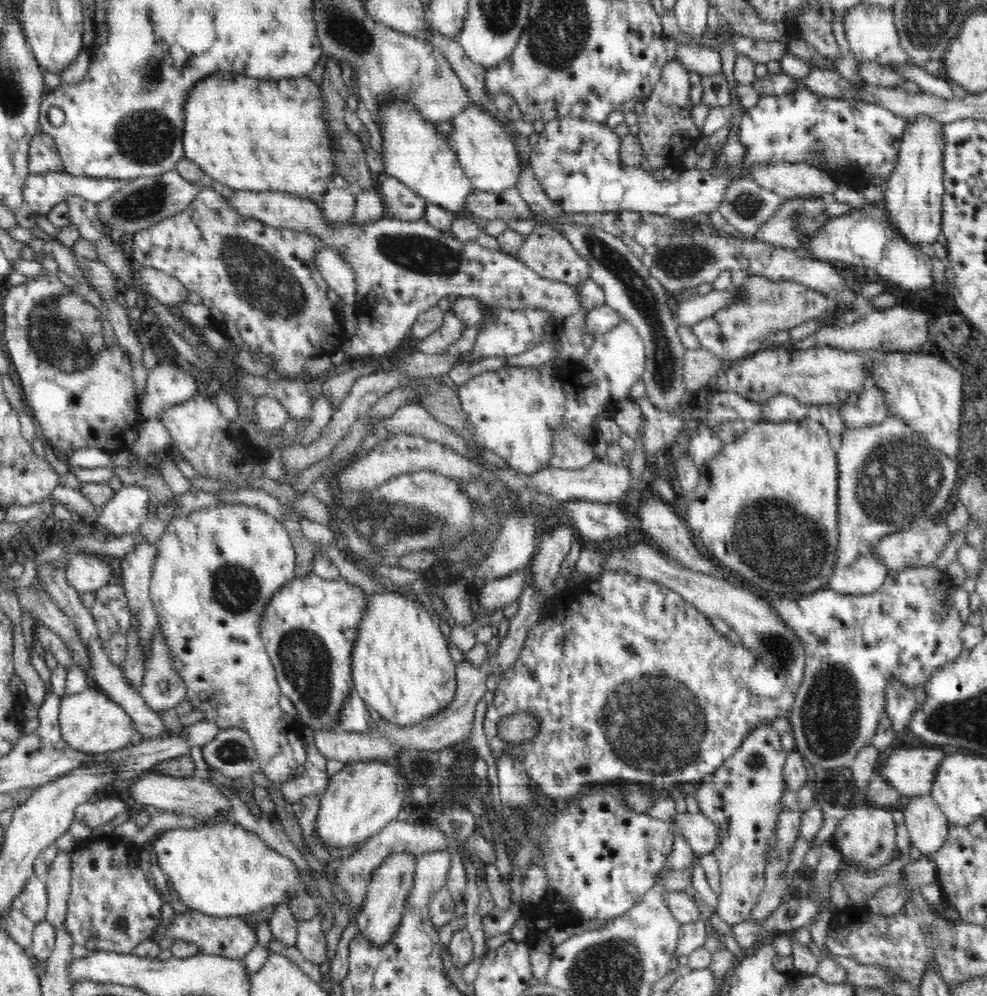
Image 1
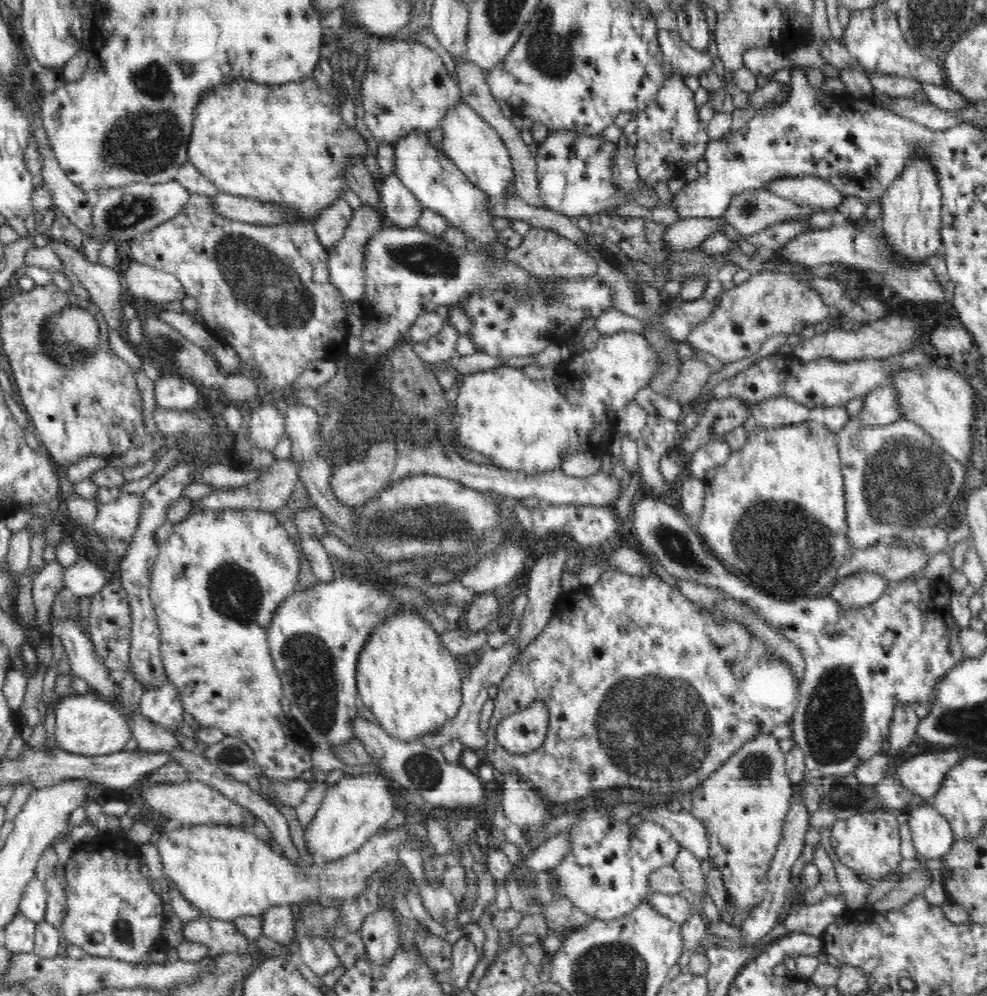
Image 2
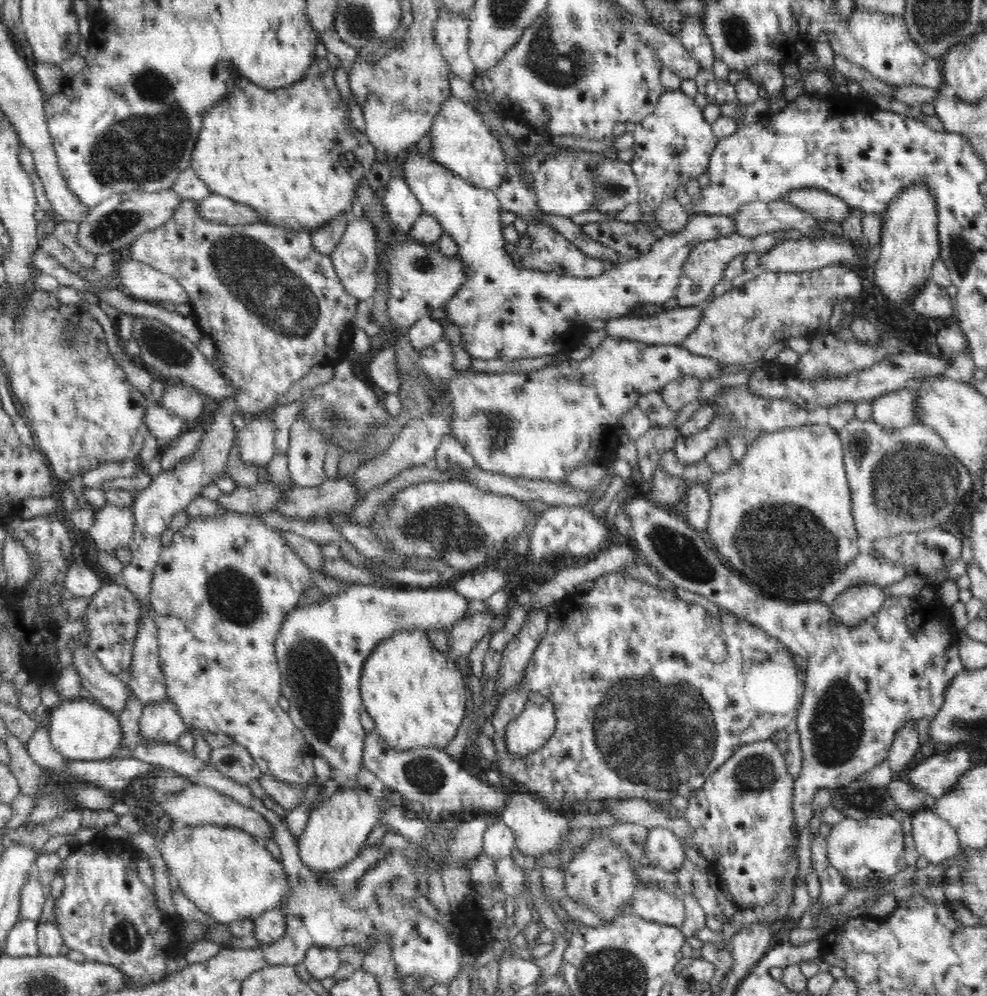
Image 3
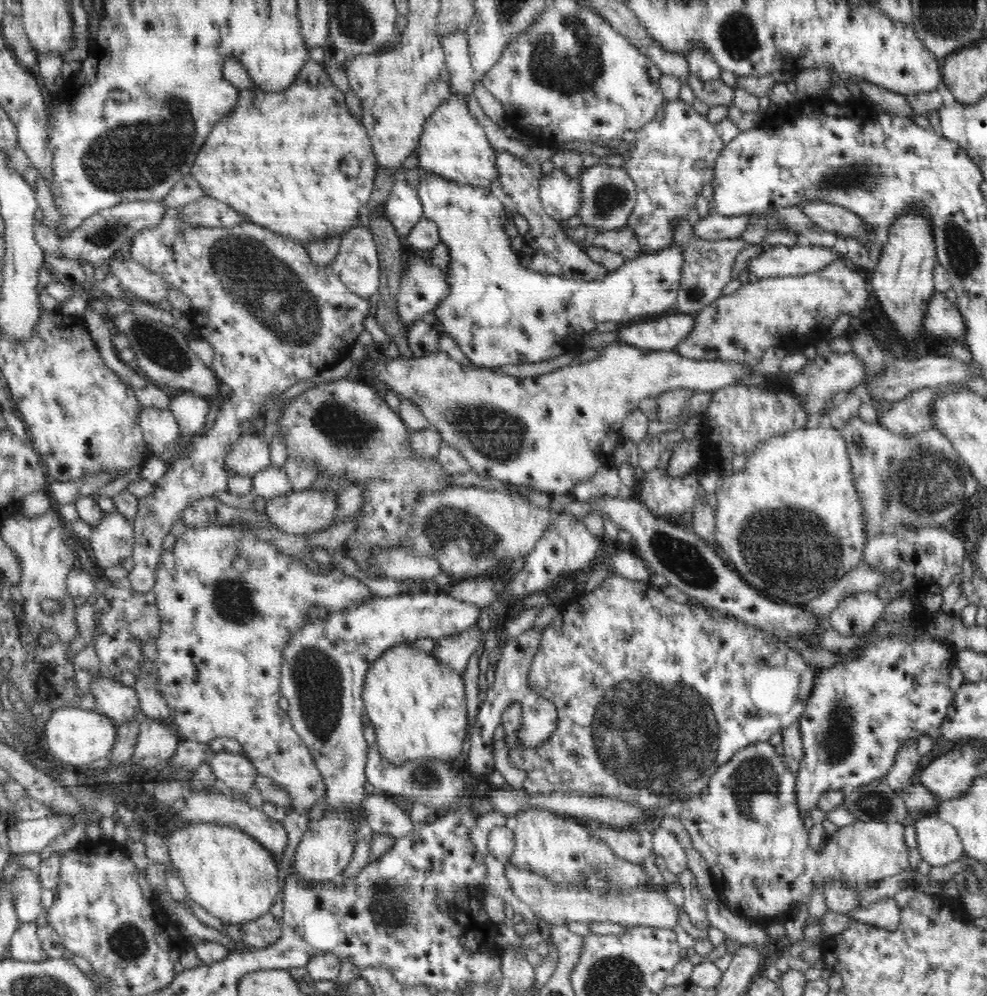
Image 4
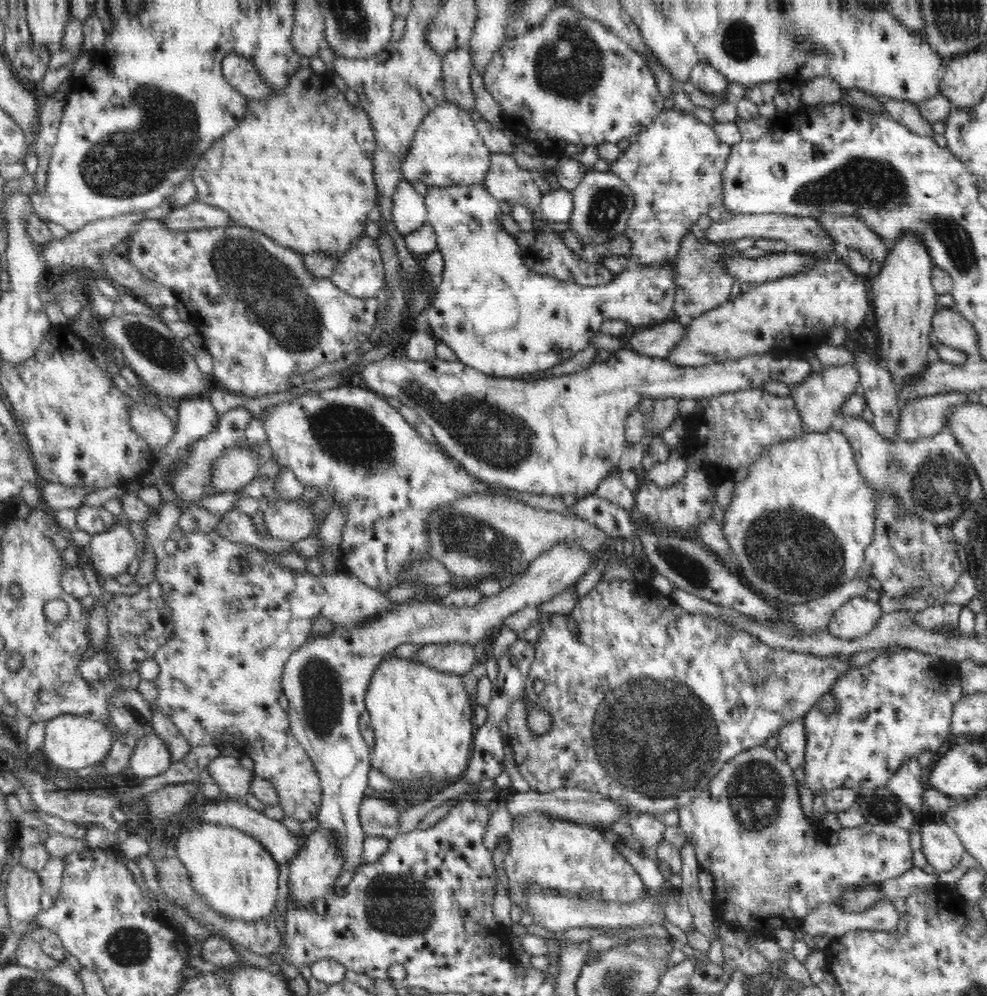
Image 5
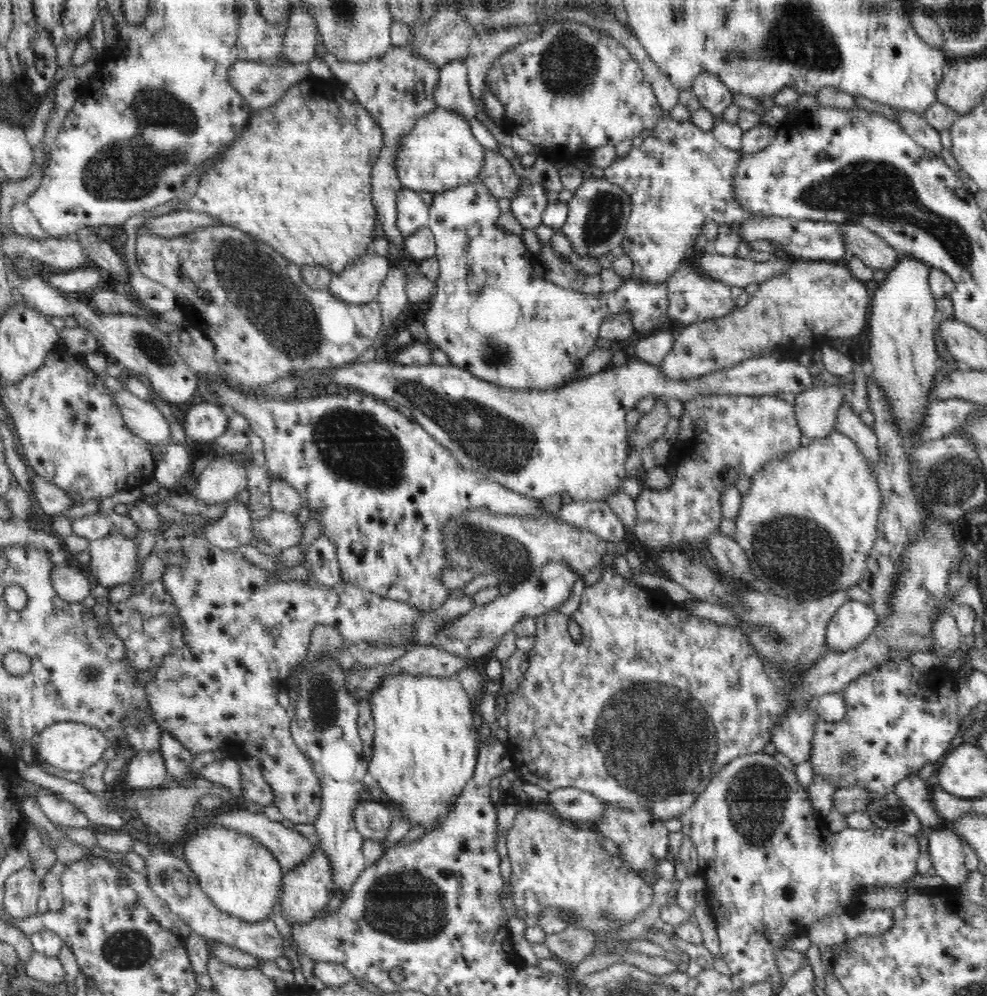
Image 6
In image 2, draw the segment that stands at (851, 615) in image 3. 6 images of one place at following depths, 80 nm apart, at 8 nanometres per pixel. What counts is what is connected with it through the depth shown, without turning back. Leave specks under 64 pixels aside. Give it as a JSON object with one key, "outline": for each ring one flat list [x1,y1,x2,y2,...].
{"outline":[[860,571,844,577,831,585,829,596,844,609,874,606,885,594,887,582,882,575,872,571]]}

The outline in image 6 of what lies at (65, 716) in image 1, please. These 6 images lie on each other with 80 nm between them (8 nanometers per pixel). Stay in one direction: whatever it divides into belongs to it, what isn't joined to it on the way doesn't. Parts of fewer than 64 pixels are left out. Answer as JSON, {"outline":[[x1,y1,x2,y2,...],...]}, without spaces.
{"outline":[[55,722,39,732,35,738,34,753,40,759,66,772,84,772,98,760,103,760,104,752,113,742,104,736,100,729,81,722]]}

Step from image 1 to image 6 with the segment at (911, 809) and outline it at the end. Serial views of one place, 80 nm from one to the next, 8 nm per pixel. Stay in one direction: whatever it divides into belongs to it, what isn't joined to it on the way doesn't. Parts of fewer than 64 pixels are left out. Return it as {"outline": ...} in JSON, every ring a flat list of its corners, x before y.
{"outline":[[946,825,942,830,930,830,928,837,928,854,936,875,944,880,946,886,960,888,968,880,970,871,965,866,965,853,961,839]]}

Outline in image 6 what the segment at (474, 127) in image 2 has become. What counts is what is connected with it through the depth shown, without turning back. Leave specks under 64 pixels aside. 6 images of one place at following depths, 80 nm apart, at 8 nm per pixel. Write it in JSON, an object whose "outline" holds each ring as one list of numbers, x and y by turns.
{"outline":[[438,107,418,118,413,130,400,140,394,168,402,187,439,193,477,180,484,166,484,150,462,115]]}

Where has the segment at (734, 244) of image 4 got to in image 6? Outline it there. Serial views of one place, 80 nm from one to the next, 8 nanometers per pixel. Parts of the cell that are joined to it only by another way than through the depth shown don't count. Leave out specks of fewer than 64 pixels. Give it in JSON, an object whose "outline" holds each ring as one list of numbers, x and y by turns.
{"outline":[[692,246,685,254,680,268,670,275,666,289,668,289,668,316,670,319,678,320,682,324,690,325,696,322,708,322,714,318,726,318,730,311,736,307,736,301,730,295,730,285,718,279,712,279,702,275,696,265,692,263,694,258,698,258,700,251,706,251,708,248,696,248]]}

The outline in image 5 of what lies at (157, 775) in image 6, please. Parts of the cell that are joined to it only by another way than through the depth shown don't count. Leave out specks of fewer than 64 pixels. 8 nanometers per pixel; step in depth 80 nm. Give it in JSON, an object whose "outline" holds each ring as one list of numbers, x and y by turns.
{"outline":[[156,731,143,734,137,742,129,767,136,778,144,780,162,774,169,766,172,754,168,745,158,737]]}

